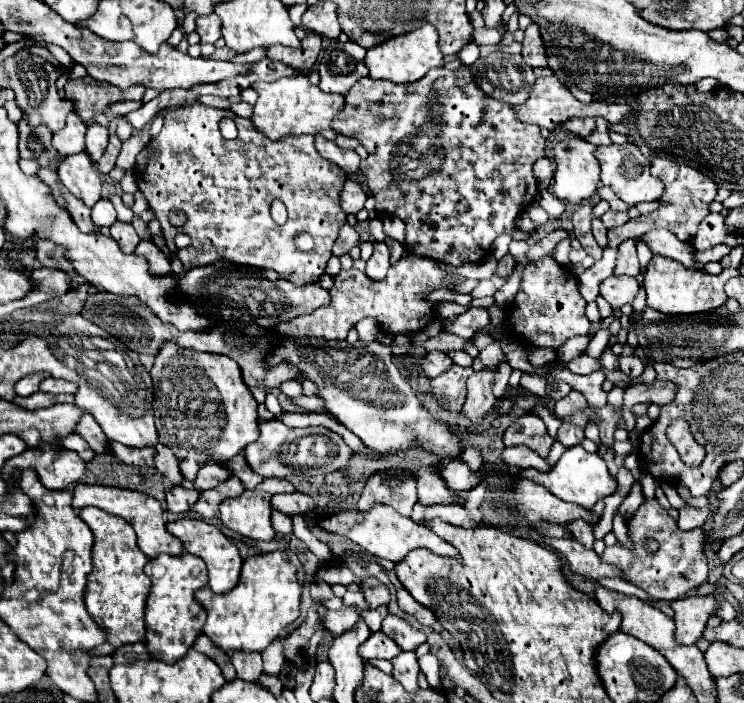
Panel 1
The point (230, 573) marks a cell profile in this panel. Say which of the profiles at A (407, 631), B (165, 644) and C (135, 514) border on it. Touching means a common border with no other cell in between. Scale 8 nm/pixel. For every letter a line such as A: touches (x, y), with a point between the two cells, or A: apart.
A: apart
B: touches (203, 562)
C: touches (175, 536)

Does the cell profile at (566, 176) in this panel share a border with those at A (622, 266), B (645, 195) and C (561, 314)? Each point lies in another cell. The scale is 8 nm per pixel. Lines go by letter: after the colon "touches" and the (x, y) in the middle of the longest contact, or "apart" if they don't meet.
A: apart
B: touches (598, 165)
C: apart

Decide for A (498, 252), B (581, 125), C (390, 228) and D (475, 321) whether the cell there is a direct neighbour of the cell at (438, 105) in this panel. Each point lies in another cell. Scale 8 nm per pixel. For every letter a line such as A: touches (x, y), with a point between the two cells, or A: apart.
A: touches (496, 237)
B: apart
C: touches (398, 217)
D: apart

